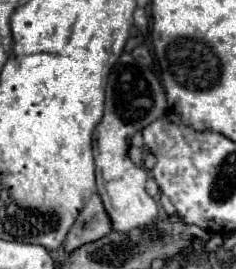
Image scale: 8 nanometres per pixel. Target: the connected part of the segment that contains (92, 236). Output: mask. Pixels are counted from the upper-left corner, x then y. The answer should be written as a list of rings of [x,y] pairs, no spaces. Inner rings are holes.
[[[93,194],[65,238],[65,252],[73,252],[77,246],[83,246],[85,242],[95,242],[109,232],[111,232],[109,216],[101,206],[99,194]]]

